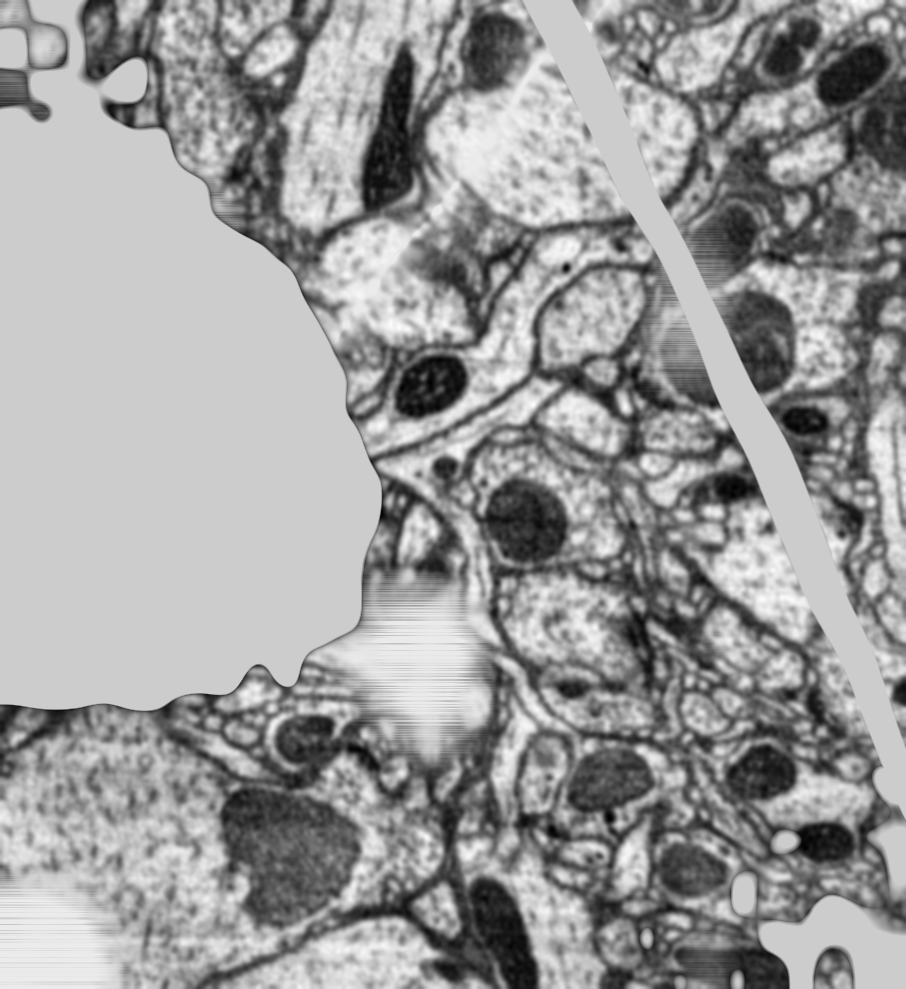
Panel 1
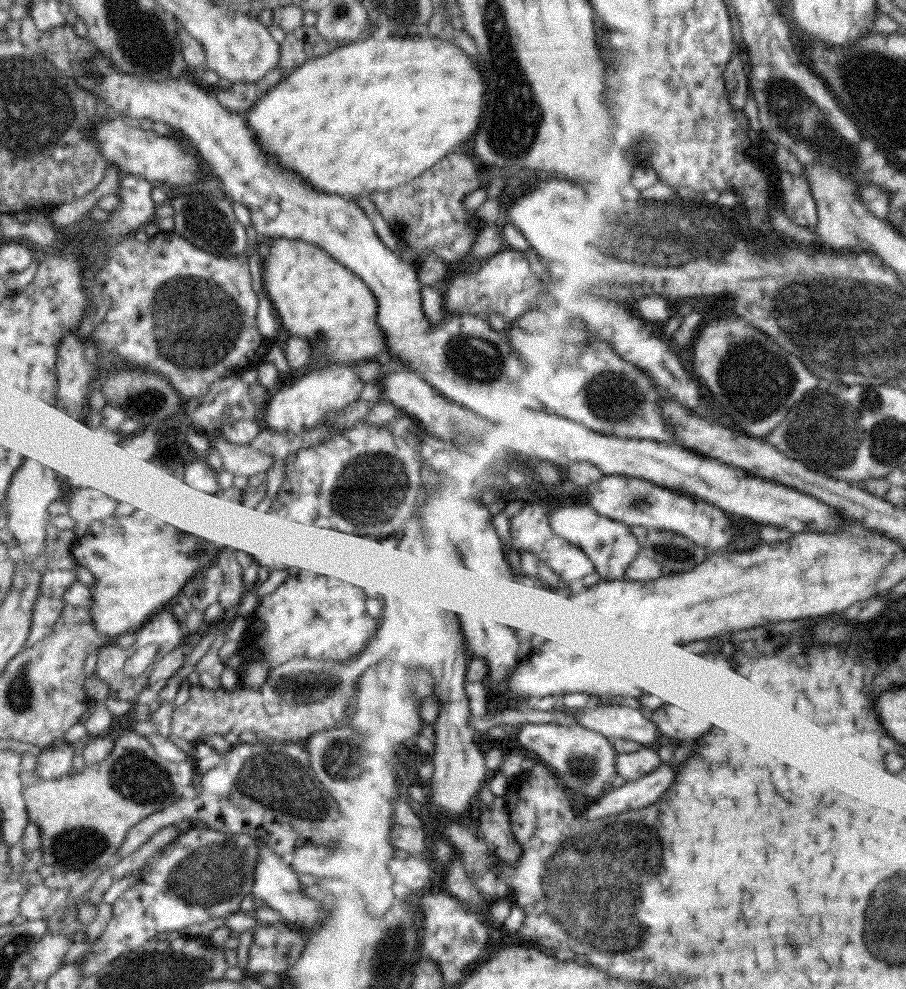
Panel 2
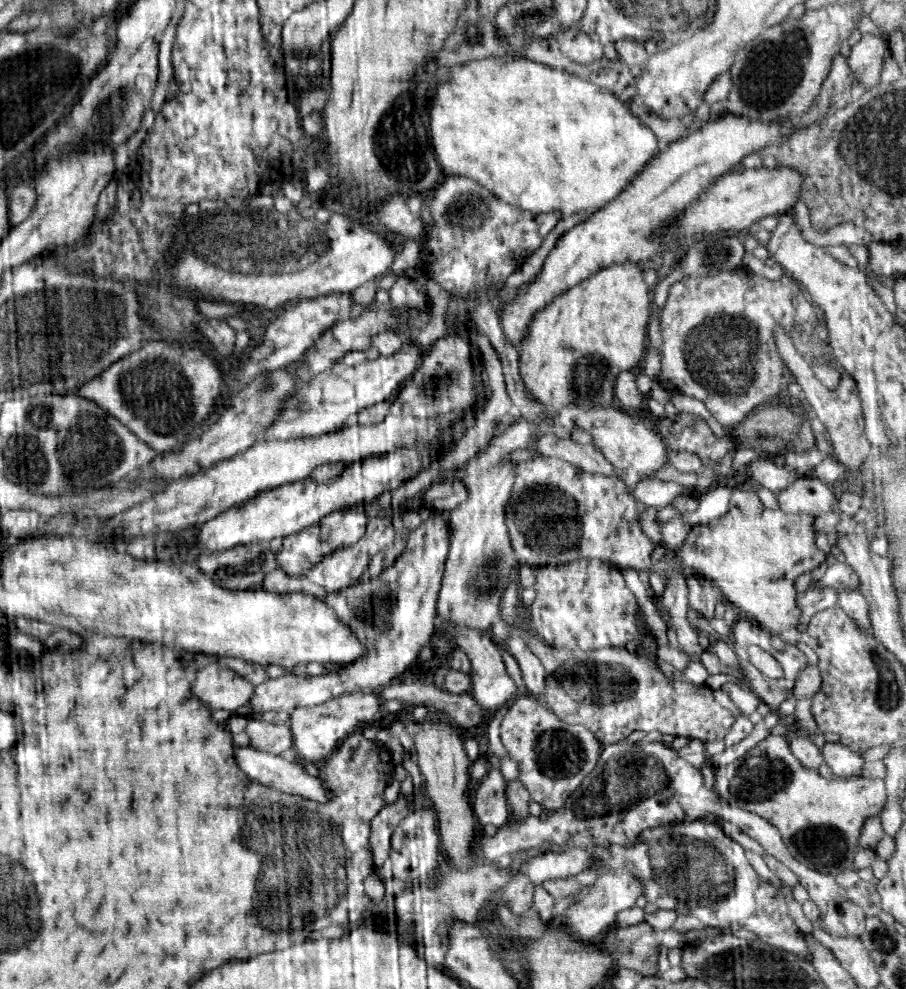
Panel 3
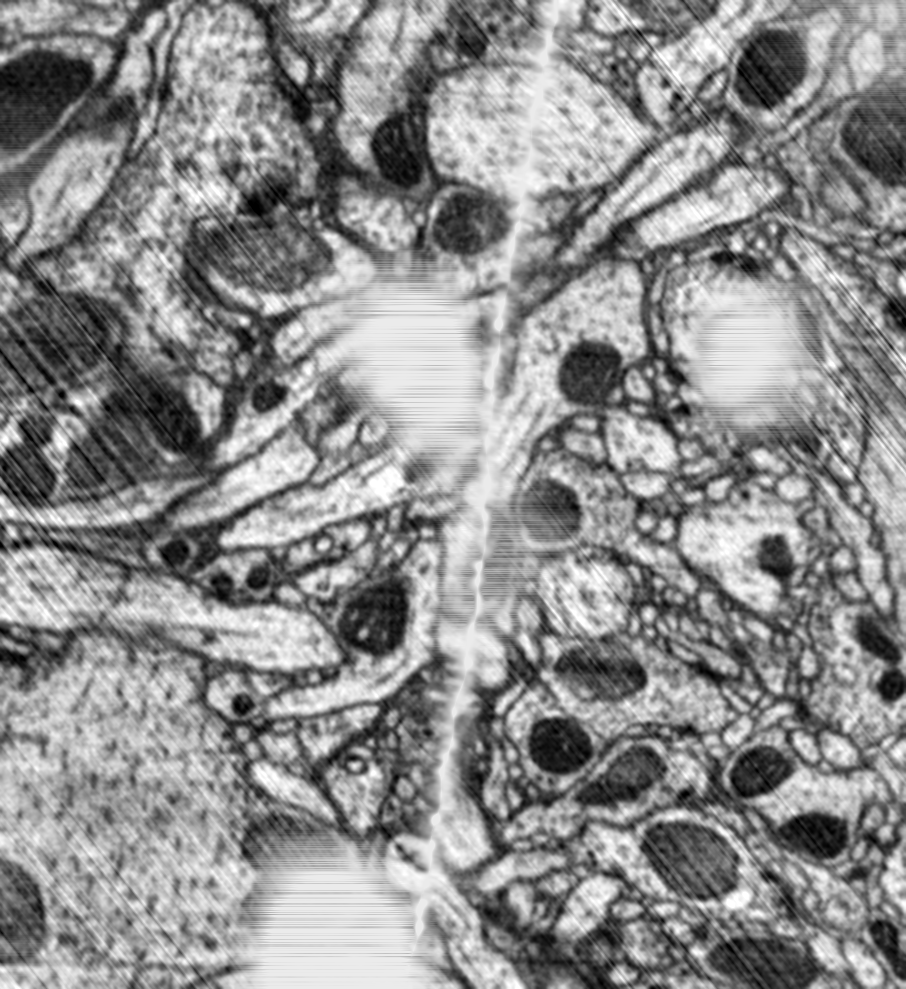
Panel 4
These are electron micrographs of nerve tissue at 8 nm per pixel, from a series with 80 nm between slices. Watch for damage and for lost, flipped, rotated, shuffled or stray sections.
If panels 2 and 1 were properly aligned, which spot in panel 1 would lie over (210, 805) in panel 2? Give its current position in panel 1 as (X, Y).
(684, 802)

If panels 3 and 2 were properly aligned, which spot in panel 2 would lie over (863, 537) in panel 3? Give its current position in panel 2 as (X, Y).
(40, 541)

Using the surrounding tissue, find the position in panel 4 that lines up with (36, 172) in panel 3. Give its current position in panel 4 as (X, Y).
(35, 182)

